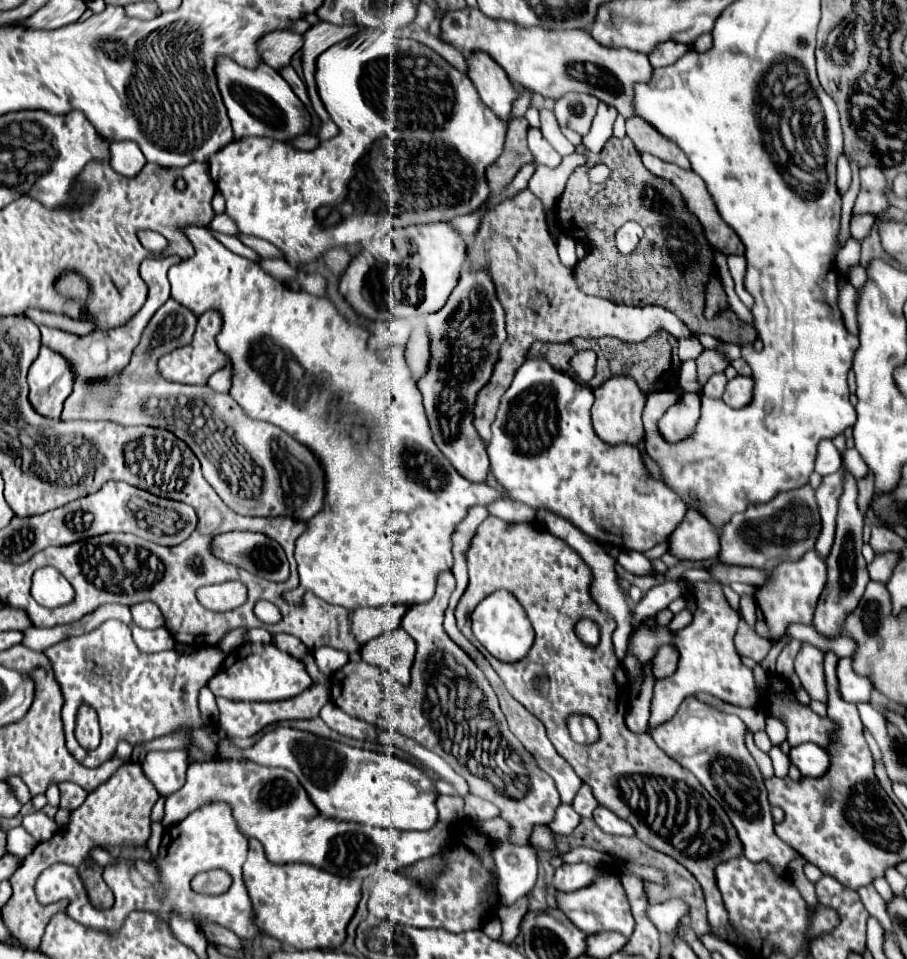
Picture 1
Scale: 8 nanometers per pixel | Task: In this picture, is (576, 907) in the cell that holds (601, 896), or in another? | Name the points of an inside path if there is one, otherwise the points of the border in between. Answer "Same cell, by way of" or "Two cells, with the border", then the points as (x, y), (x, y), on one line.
Same cell, by way of (588, 905)

